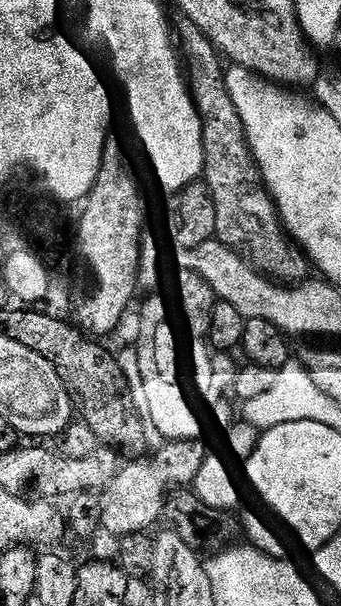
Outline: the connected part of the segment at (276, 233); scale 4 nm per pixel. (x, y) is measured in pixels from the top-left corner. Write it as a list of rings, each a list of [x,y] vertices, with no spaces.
[[[190,31],[186,36],[184,60],[188,65],[190,95],[202,117],[202,129],[206,137],[208,167],[204,180],[216,202],[218,236],[235,250],[247,248],[267,277],[286,286],[303,283],[311,275],[312,264],[306,253],[284,231],[278,206],[266,189],[262,168],[250,148],[250,138],[240,118],[240,110],[236,108],[232,94],[226,89],[228,68],[224,57],[203,32]]]

